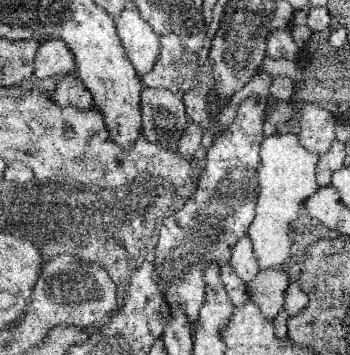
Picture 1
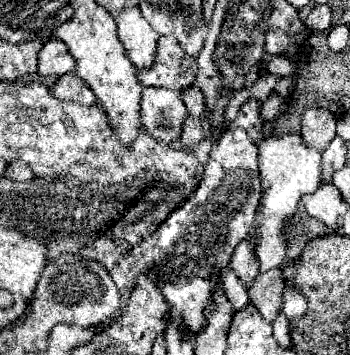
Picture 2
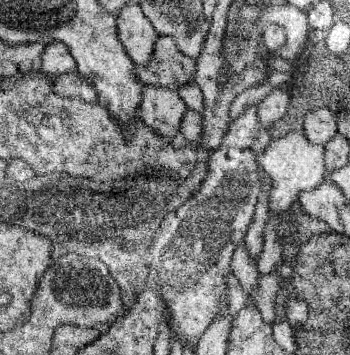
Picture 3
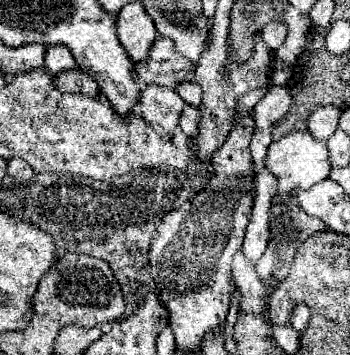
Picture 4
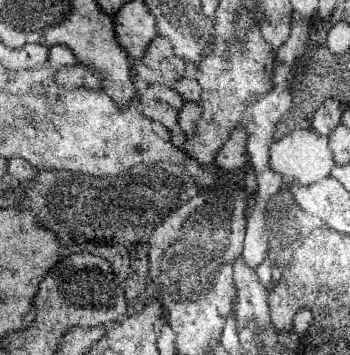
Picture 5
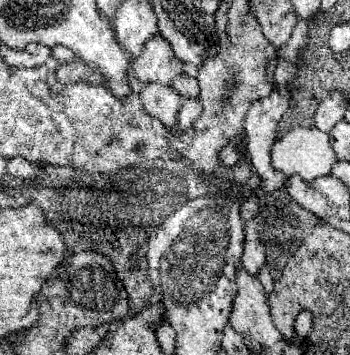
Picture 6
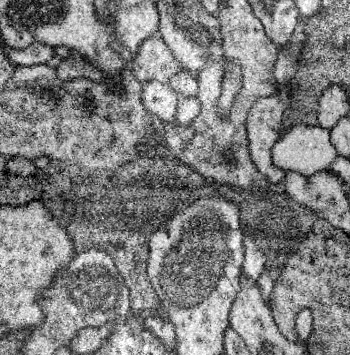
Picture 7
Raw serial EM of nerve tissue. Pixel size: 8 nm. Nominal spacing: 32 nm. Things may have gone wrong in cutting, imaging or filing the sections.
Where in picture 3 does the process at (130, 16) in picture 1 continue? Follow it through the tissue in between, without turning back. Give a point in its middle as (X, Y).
(139, 37)

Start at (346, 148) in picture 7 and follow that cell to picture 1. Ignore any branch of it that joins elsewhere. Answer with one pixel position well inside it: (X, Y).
(333, 161)

